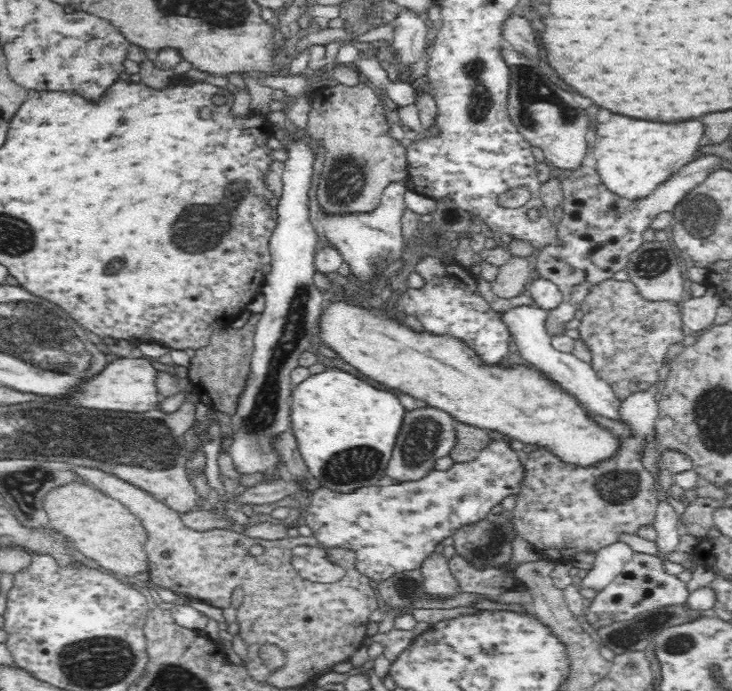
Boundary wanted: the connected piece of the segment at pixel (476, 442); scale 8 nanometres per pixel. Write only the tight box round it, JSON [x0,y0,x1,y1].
[449,420,490,463]

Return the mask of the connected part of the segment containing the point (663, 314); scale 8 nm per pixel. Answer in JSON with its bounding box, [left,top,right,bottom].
[577,279,684,401]

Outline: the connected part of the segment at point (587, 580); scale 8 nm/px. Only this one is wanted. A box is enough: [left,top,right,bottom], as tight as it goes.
[577,540,634,590]

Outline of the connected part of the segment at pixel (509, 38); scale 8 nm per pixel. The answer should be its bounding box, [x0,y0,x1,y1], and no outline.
[502,16,540,60]

